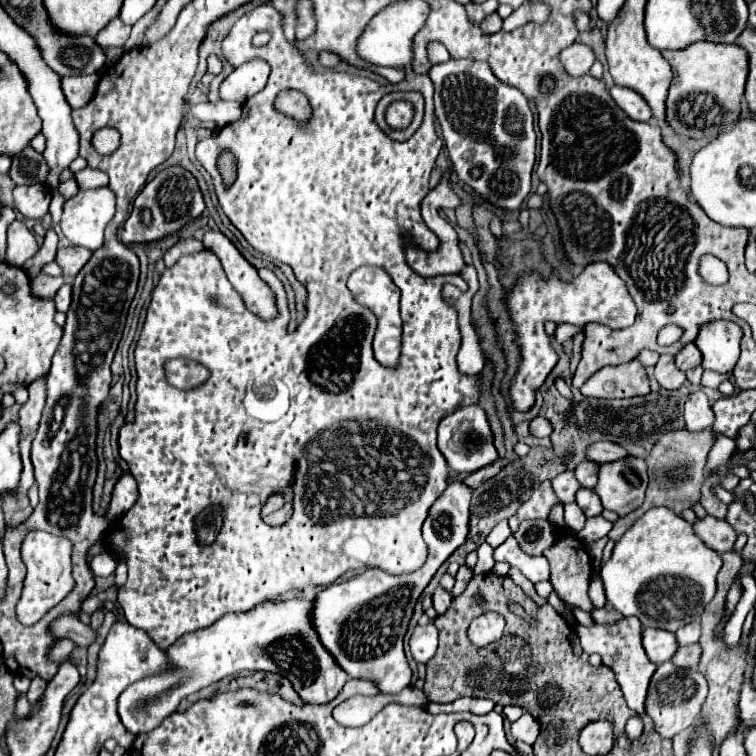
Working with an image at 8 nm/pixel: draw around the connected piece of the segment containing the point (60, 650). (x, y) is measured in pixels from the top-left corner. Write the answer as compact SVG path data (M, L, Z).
M67 638L60 639L49 652L49 658L52 661L63 662L66 660L75 648L75 644Z

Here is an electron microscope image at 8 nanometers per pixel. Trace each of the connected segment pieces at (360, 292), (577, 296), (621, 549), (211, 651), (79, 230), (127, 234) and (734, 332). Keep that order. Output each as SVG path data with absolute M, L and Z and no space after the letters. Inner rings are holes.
M359 268L349 276L347 288L351 290L353 298L369 308L375 316L377 316L377 332L373 338L373 352L377 362L385 364L385 366L393 366L397 364L399 358L399 350L401 350L401 316L399 316L399 288L393 284L393 280L389 280L389 274L383 268Z
M605 262L589 264L579 276L571 278L571 282L561 282L553 276L541 280L537 274L521 276L515 290L509 294L509 310L511 310L511 318L515 320L519 344L523 352L519 374L513 380L513 408L521 412L533 406L535 390L543 384L551 368L557 364L557 354L551 348L551 339L544 330L547 320L553 320L555 324L599 322L617 330L631 326L637 316L637 306L629 296L625 282Z
M651 508L619 538L613 556L609 558L607 564L603 564L599 576L605 586L605 596L617 612L621 612L623 616L637 616L645 628L651 626L675 632L681 624L689 624L689 620L699 618L701 610L711 602L717 586L715 578L719 568L721 568L719 552L707 548L701 542L701 538L693 534L689 522L685 522L669 508Z
M299 592L289 600L267 600L257 604L253 610L231 612L211 624L211 628L181 636L165 650L169 660L165 672L133 682L119 696L119 716L123 726L135 736L151 732L171 712L175 712L185 696L229 674L243 670L271 672L271 666L275 666L277 674L291 680L295 692L307 704L331 702L341 692L349 676L319 640L319 634L313 626L313 602L315 596L305 592Z
M109 188L79 190L63 206L61 230L73 246L95 252L103 244L103 230L113 218L113 212L115 200Z
M169 166L161 170L151 182L147 182L145 188L139 192L139 196L135 198L131 216L125 220L121 228L121 242L145 244L145 242L161 240L163 236L181 230L191 218L197 218L203 210L205 210L205 202L195 176L181 166ZM143 212L147 212L147 216Z
M717 320L713 324L705 324L697 336L697 348L703 354L703 368L719 374L727 374L733 370L739 358L739 340L741 328L727 320Z

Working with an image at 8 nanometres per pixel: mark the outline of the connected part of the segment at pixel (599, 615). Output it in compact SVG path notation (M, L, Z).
M601 608L601 610L593 610L593 618L595 618L595 622L599 622L599 624L613 624L613 622L617 622L617 620L623 618L623 616L617 614L615 610Z

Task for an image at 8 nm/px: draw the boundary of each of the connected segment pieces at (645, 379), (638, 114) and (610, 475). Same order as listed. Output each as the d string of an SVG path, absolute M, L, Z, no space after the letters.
M631 360L627 364L601 368L597 374L593 374L581 386L581 392L585 396L591 396L591 398L633 398L635 396L647 396L651 392L651 388L649 388L649 376L647 376L645 368L637 360Z
M613 86L611 90L611 98L615 100L615 104L631 118L637 122L647 122L651 118L651 110L647 106L647 102L631 88L623 88L623 86Z
M625 456L603 462L599 464L597 478L593 492L599 496L603 508L625 516L641 506L647 488L647 466L643 458Z

